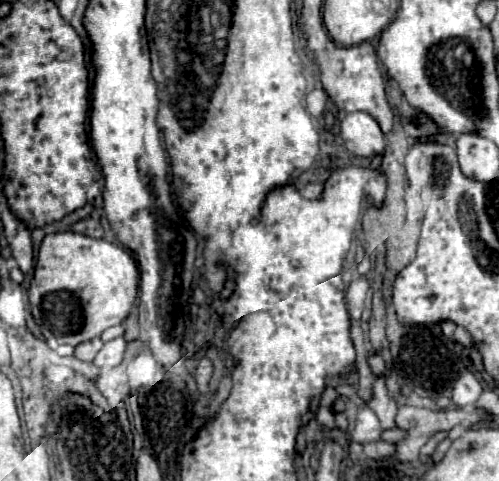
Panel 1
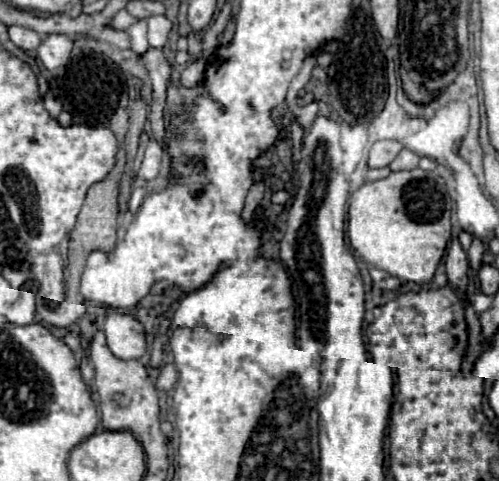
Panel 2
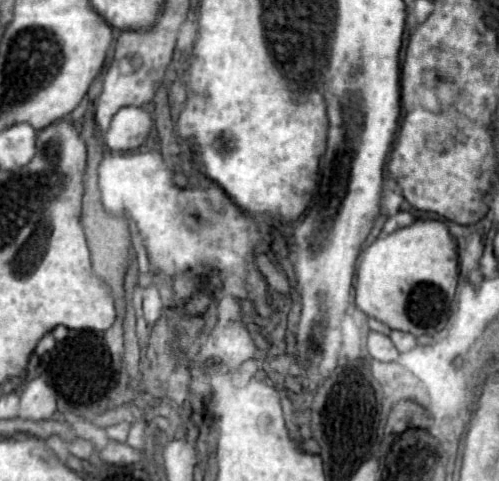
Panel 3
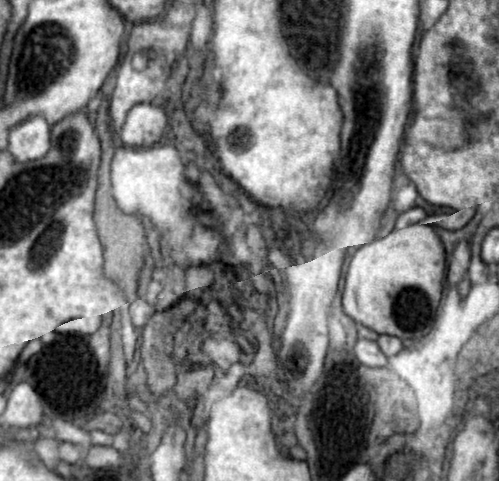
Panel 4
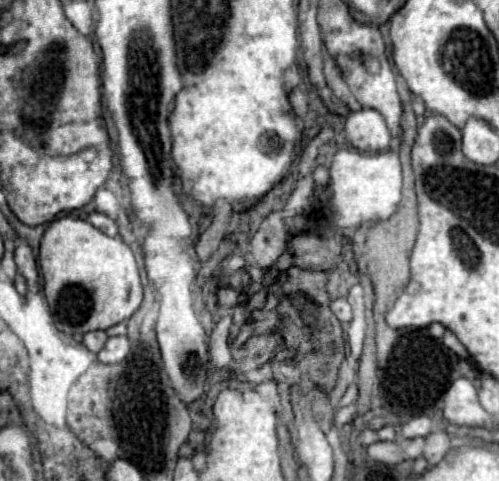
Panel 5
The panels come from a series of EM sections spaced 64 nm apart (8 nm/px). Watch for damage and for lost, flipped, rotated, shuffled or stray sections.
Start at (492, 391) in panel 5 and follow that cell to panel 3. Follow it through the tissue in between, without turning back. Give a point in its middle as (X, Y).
(6, 408)

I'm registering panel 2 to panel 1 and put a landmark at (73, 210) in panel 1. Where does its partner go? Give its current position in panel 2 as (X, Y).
(397, 300)

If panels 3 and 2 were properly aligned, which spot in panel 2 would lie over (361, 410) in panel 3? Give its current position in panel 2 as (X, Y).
(374, 87)

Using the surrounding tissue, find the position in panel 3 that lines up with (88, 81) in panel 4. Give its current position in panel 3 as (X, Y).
(74, 86)

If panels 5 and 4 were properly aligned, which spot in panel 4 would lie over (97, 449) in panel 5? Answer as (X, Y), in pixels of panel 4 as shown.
(387, 454)

